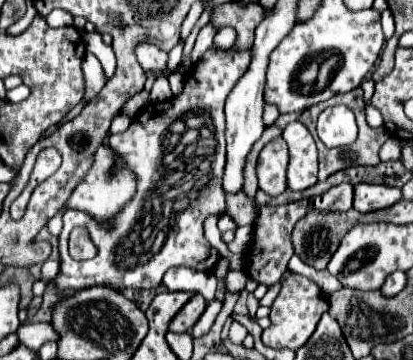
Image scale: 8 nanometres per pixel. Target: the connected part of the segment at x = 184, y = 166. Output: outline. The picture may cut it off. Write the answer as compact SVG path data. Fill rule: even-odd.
M223 26L213 46L201 56L199 62L183 78L183 92L165 102L149 102L131 122L123 134L113 134L109 138L111 148L115 150L117 162L125 164L137 178L137 192L127 202L121 212L115 216L113 228L99 226L95 218L81 210L67 210L63 214L63 232L59 236L59 254L61 270L55 278L55 288L59 296L71 296L77 290L91 286L111 286L115 290L133 288L133 290L151 290L161 284L165 272L173 266L189 266L193 270L211 272L219 260L219 252L203 236L203 220L209 214L225 212L225 194L221 188L226 164L225 114L224 105L227 94L233 90L237 80L247 72L251 64L251 50L235 50L237 34L233 28ZM71 226L87 226L99 254L93 260L73 260L67 252Z

